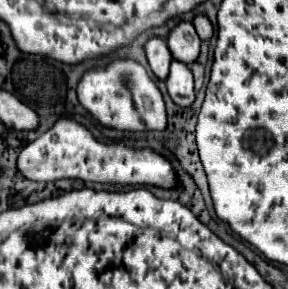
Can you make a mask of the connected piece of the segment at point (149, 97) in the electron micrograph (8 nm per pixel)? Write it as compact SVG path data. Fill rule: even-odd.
M116 60L102 70L90 70L78 84L78 100L102 126L120 132L166 130L166 106L160 90L134 60Z

